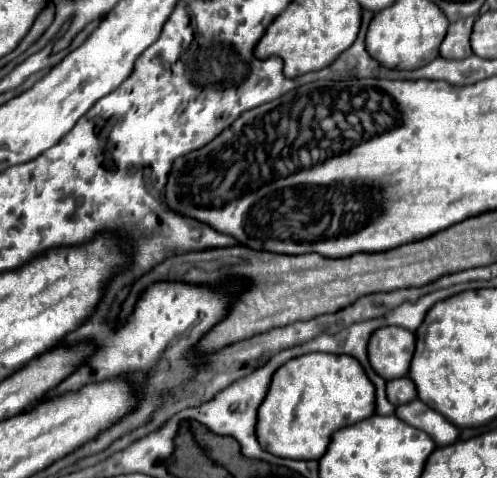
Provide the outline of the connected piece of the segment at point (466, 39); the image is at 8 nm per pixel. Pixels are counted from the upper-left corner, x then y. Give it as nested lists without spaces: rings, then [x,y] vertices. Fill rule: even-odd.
[[[478,15],[472,17],[464,17],[460,21],[450,23],[448,35],[440,45],[440,55],[446,59],[464,59],[472,55],[472,47],[470,47],[470,35],[472,35],[472,27],[474,21],[478,19]]]

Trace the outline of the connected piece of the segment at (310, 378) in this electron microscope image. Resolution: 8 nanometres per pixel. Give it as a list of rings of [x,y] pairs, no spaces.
[[[308,353],[284,363],[270,381],[268,395],[260,405],[258,441],[272,455],[288,459],[320,459],[332,441],[336,429],[344,425],[358,423],[372,417],[376,411],[376,389],[362,365],[350,355],[330,355],[330,353]]]

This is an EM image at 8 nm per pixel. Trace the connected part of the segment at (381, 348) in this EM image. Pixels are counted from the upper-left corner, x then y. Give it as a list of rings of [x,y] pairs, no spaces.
[[[382,327],[368,343],[370,365],[386,381],[406,377],[416,349],[416,335],[402,327]]]

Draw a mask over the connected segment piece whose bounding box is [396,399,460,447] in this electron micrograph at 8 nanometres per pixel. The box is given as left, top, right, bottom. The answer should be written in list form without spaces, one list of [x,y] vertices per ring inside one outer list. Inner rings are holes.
[[[420,399],[412,401],[410,405],[396,407],[396,417],[406,421],[408,425],[416,425],[416,429],[424,429],[436,445],[452,445],[458,441],[458,429],[440,413],[424,405]]]

